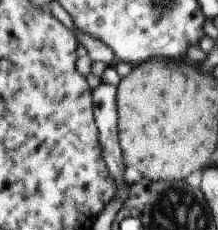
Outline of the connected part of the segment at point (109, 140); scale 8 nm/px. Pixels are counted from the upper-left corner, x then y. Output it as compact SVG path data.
M102 83L93 91L94 115L100 130L101 146L103 146L105 162L112 172L117 188L127 190L131 184L125 180L126 162L119 140L118 87Z

